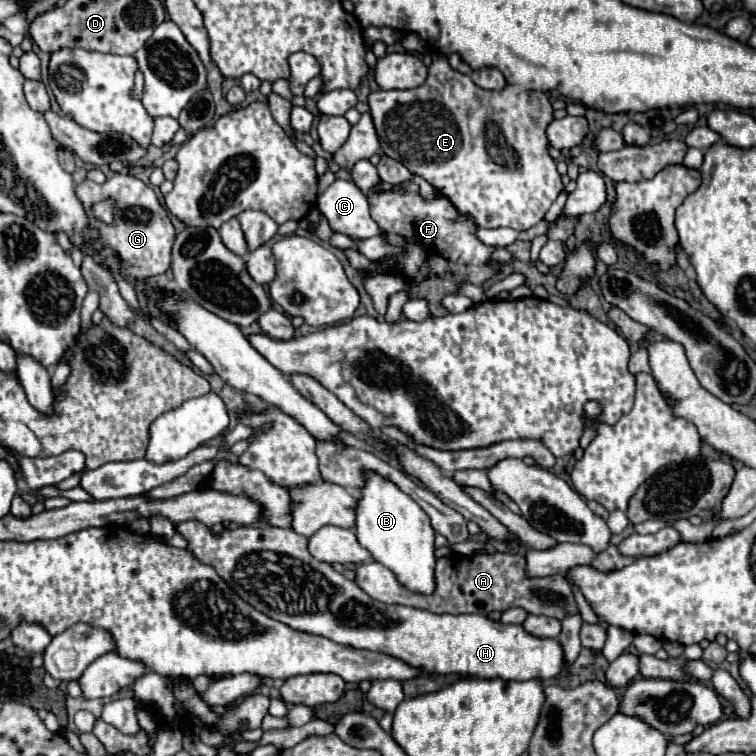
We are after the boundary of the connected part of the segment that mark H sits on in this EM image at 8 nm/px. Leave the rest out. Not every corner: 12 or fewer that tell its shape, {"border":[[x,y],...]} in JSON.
{"border":[[176,530],[266,616],[430,676],[554,678],[556,640],[370,598],[306,538]]}

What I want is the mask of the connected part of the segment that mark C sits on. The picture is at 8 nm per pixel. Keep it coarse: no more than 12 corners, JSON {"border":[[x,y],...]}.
{"border":[[334,180],[318,196],[332,232],[356,240],[382,234],[368,198]]}

